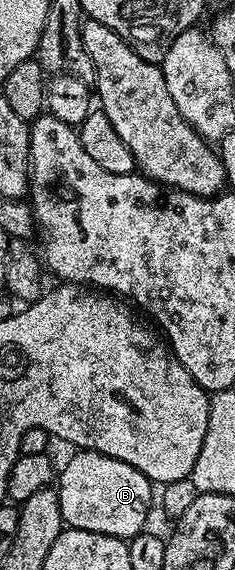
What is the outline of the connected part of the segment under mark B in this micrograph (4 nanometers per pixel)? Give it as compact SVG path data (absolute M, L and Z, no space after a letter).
M79 450L67 460L67 465L57 472L57 491L61 502L61 518L68 528L89 530L93 534L109 534L118 540L130 542L138 532L148 527L147 515L151 512L152 477L141 474L129 462L121 462L117 458L109 458L109 454Z

